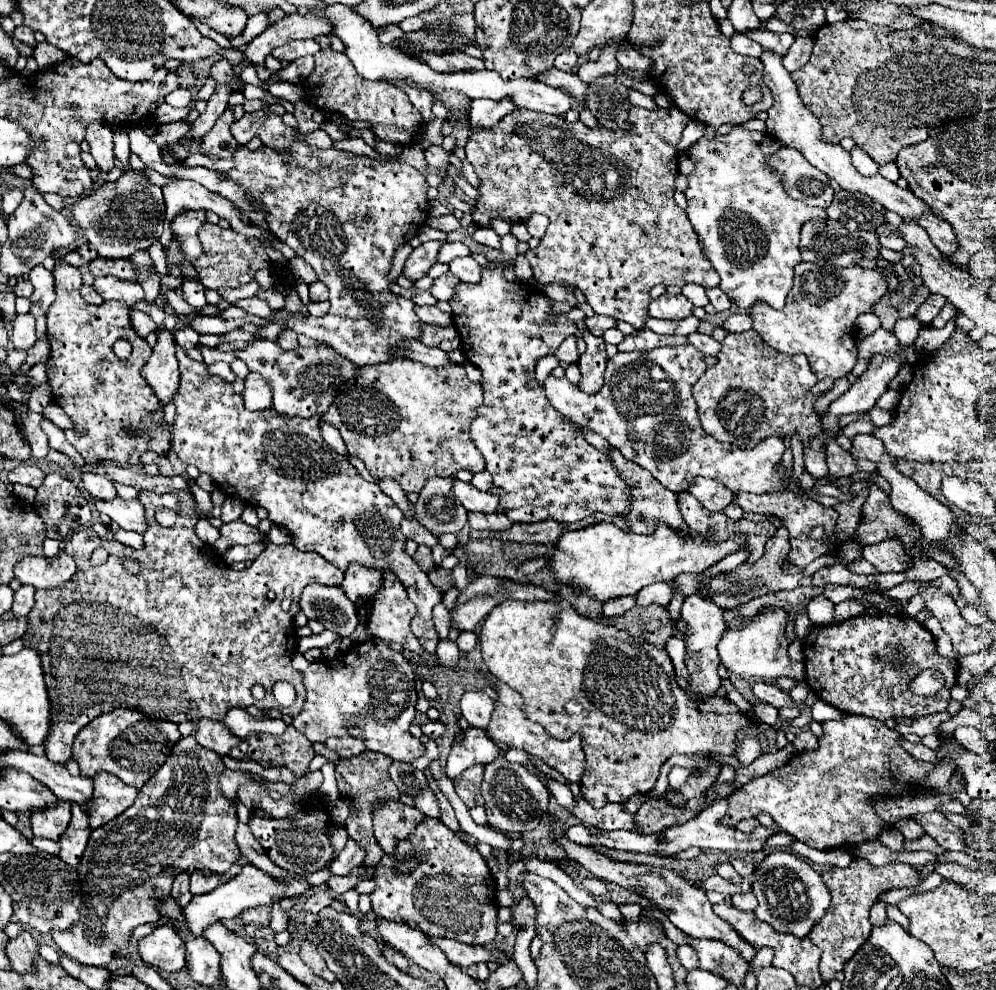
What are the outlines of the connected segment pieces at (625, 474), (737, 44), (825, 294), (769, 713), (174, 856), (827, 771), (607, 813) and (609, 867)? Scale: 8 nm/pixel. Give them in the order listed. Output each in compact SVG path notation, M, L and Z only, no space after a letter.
M608 446L608 450L610 450L608 452L610 462L618 470L618 474L622 474L622 480L626 480L626 486L630 488L630 496L632 496L632 500L630 500L630 512L626 516L622 516L624 522L630 526L630 530L636 532L636 534L650 534L658 524L668 524L668 526L672 526L676 530L686 532L688 528L686 528L686 522L680 516L676 494L670 492L666 486L662 486L650 472L646 472L644 468L640 468L638 464L634 464L630 460L626 460L616 448Z
M734 34L734 36L730 38L730 46L732 46L734 52L744 54L744 56L760 56L760 54L762 54L762 46L760 46L758 42L750 40L750 38L744 36L744 34Z
M800 262L794 266L794 286L782 310L774 310L768 304L762 304L762 300L750 308L752 330L782 354L804 354L818 380L838 380L856 364L856 342L852 336L854 320L860 314L870 312L874 302L884 294L886 282L876 270L860 266L820 268L810 262Z
M760 702L758 706L754 704L754 706L752 706L752 710L754 710L754 714L756 714L756 718L758 718L760 722L764 722L764 724L768 724L768 726L774 726L774 724L778 722L778 710L776 710L774 706L770 706L770 704L766 704L766 702Z
M186 736L172 748L166 764L140 788L136 802L108 824L90 832L86 852L78 864L78 878L82 884L80 920L74 924L74 928L52 932L52 938L62 954L80 964L106 968L116 954L128 948L130 934L136 926L158 922L162 916L158 912L158 902L170 896L172 884L154 882L150 878L164 872L172 876L178 872L190 872L194 864L208 868L212 874L224 874L242 856L234 838L238 826L236 804L222 794L218 784L218 776L224 772L224 768L226 766L218 754L202 748L192 736Z
M844 714L840 720L824 722L824 736L814 752L796 754L786 766L776 768L774 772L754 778L744 784L740 790L732 792L726 802L728 810L722 818L722 824L734 826L742 818L754 818L758 812L768 812L774 822L800 842L816 850L830 850L846 844L860 844L866 840L876 840L884 830L884 820L880 820L872 808L872 800L882 796L906 796L912 794L912 788L920 788L922 778L934 770L932 764L922 764L908 756L908 752L898 744L900 734L884 726L874 718L850 716Z
M576 796L576 808L570 810L574 818L582 824L594 826L598 830L632 830L634 814L624 812L622 804L606 804L604 808L592 808L584 798Z
M550 832L552 836L560 836L556 842L564 848L564 852L574 858L580 866L584 866L590 874L594 874L600 880L612 882L628 892L638 892L640 896L646 896L652 904L656 904L668 918L670 922L680 928L684 934L692 936L692 938L708 938L708 940L720 940L726 942L730 946L734 946L736 950L740 950L740 954L746 960L752 960L756 956L756 948L750 946L746 940L742 940L736 930L724 922L722 918L718 918L712 912L712 904L706 898L706 892L688 884L686 880L682 880L678 874L674 874L672 870L664 870L664 868L654 868L654 866L644 866L644 864L622 864L622 862L614 862L612 858L596 852L594 848L586 848L580 844L570 842L562 832Z

